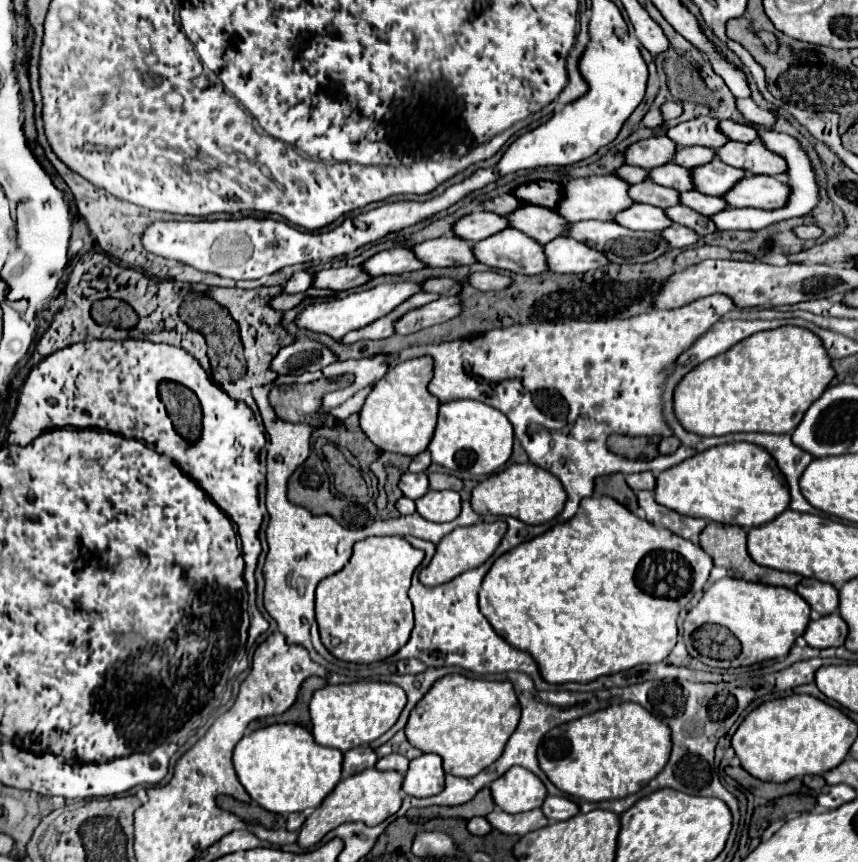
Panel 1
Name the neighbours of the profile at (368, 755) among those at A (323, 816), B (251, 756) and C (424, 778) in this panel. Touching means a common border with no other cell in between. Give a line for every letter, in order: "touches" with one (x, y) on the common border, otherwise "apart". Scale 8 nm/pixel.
A: touches (358, 772)
B: touches (342, 764)
C: apart

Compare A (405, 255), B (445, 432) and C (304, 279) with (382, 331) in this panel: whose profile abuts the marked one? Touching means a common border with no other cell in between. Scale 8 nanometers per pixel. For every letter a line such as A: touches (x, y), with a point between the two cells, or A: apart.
A: apart
B: apart
C: apart

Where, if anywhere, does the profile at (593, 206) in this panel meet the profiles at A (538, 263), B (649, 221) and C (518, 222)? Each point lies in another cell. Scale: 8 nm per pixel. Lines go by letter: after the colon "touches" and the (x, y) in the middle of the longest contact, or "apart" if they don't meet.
A: apart
B: touches (624, 210)
C: touches (562, 216)

